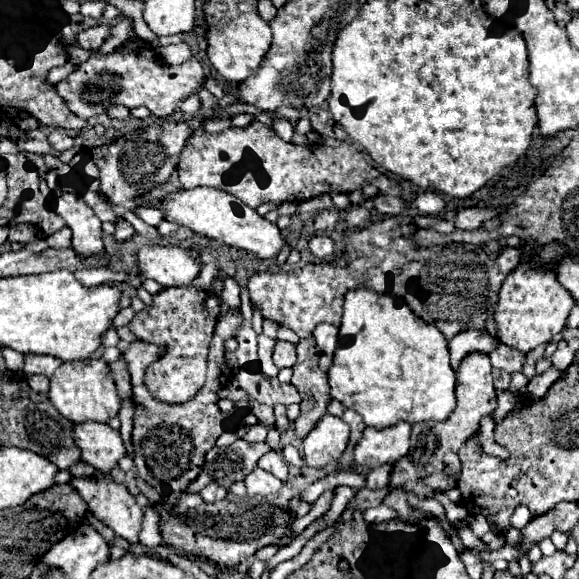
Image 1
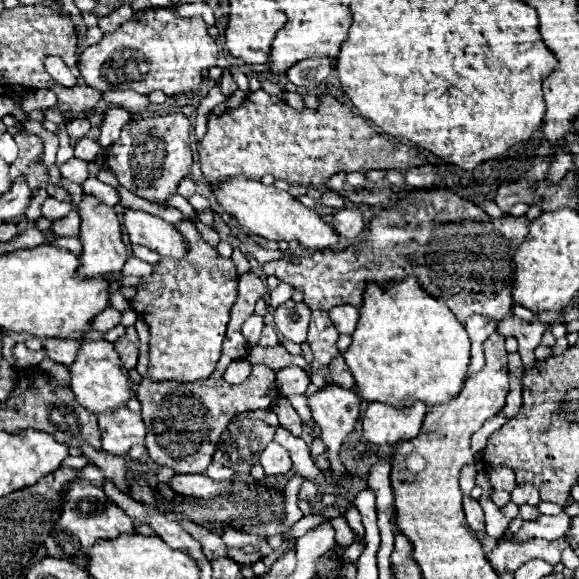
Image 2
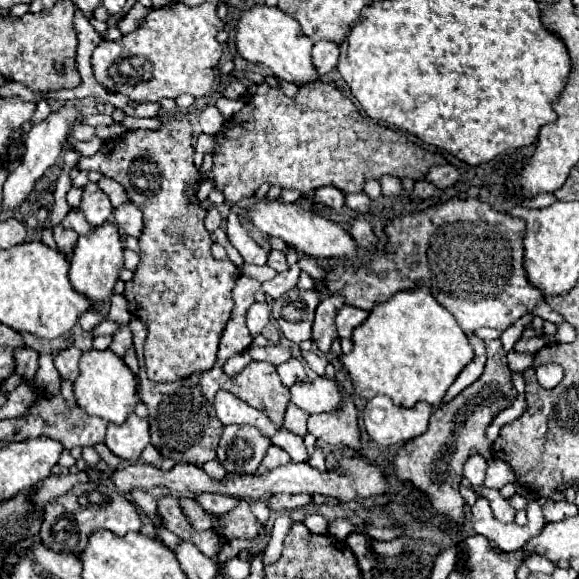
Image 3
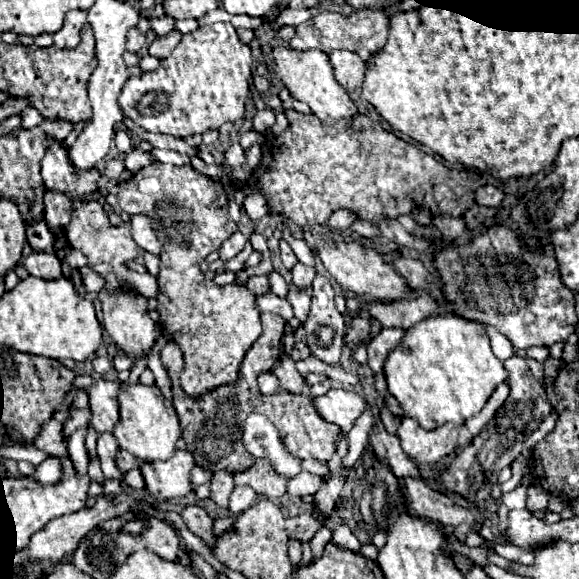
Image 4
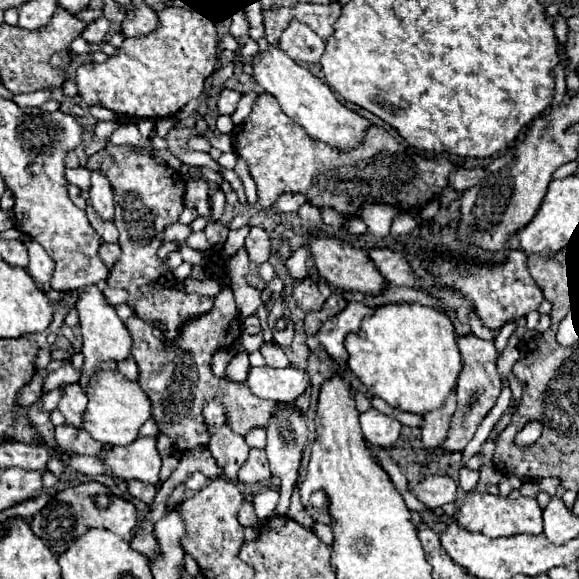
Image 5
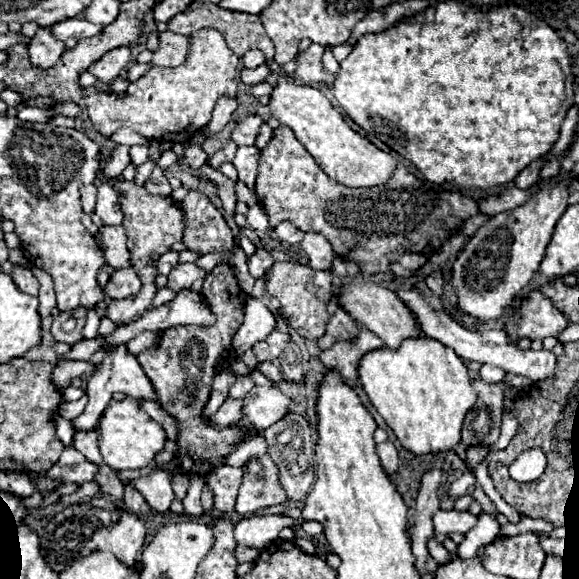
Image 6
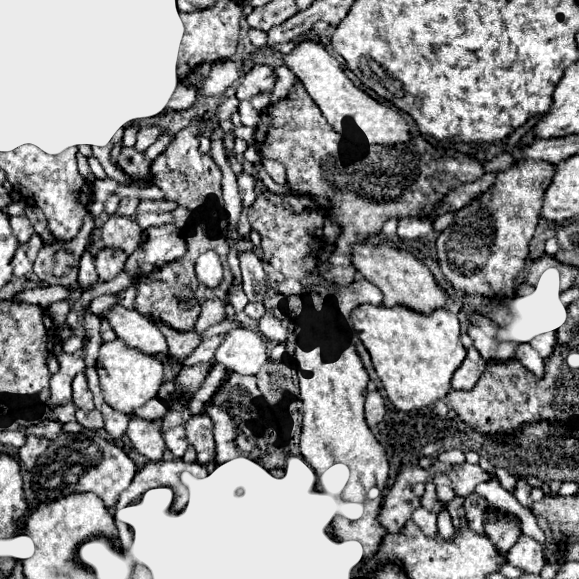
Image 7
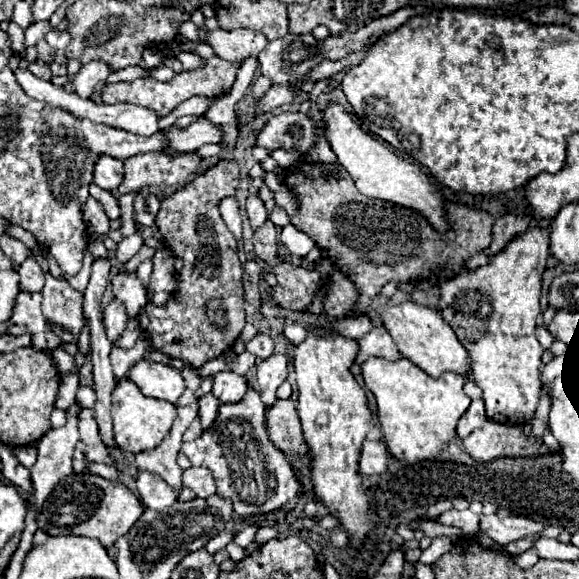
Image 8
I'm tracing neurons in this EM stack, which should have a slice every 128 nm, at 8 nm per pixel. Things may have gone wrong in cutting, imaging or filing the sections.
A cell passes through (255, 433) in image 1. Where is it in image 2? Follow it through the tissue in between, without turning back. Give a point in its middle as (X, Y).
(268, 416)

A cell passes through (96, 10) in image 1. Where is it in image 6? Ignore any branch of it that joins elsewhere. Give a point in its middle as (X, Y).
(108, 69)

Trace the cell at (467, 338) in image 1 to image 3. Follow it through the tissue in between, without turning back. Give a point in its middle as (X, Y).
(472, 374)

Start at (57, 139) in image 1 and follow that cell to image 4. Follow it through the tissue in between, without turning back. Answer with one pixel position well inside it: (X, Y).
(113, 170)

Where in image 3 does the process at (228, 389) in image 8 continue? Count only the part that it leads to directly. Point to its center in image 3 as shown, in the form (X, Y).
(320, 397)

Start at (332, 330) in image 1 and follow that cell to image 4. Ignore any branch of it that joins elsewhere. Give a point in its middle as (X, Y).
(381, 346)

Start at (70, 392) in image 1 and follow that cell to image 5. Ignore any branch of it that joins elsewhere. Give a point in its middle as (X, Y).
(116, 408)

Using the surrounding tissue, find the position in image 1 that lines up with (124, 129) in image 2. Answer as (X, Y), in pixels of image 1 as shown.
(114, 151)

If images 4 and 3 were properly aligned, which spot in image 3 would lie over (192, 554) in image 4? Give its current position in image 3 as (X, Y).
(157, 525)

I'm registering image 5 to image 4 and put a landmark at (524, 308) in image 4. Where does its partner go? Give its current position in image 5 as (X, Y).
(481, 290)

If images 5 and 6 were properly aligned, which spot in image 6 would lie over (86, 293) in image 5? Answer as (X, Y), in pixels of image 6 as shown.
(93, 318)

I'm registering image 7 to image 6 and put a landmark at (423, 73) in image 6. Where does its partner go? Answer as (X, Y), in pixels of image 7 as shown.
(422, 27)

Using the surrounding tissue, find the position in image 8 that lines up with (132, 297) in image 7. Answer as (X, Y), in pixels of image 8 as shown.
(137, 340)

